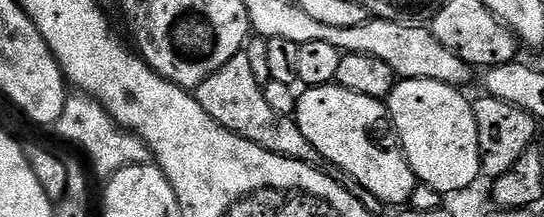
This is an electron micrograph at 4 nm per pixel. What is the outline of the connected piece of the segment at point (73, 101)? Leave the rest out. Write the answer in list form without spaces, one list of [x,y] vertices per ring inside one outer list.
[[[74,93],[67,98],[64,113],[60,113],[56,130],[60,138],[82,147],[83,153],[90,158],[95,173],[102,178],[102,181],[110,180],[120,169],[132,165],[144,165],[152,159],[150,149],[142,138],[118,126],[117,121],[89,95]]]

